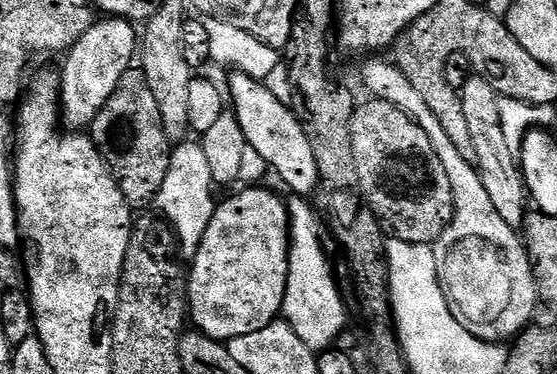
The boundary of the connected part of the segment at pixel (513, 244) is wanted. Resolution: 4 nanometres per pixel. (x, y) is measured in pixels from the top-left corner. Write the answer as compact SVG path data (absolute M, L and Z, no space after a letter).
M381 59L366 60L369 62L361 69L361 81L369 92L368 96L378 101L398 105L410 119L419 123L419 127L427 131L431 145L435 147L435 155L443 159L443 167L447 167L447 179L451 179L453 221L443 231L441 238L432 244L437 278L443 287L443 295L449 298L451 315L455 315L457 322L467 327L467 331L471 331L471 335L479 339L498 343L508 342L516 338L532 322L529 320L532 319L533 312L539 309L536 277L533 274L532 263L529 261L522 234L507 223L503 223L503 218L495 211L491 198L487 196L487 187L483 187L481 170L474 162L463 157L459 147L455 147L455 143L451 143L450 136L447 135L447 131L443 131L439 119L435 119L431 107L427 107L427 99L423 99L423 95L419 95L419 91L415 91L415 87L411 85L411 79L407 79L407 75L403 75L401 68L392 60L377 60Z

